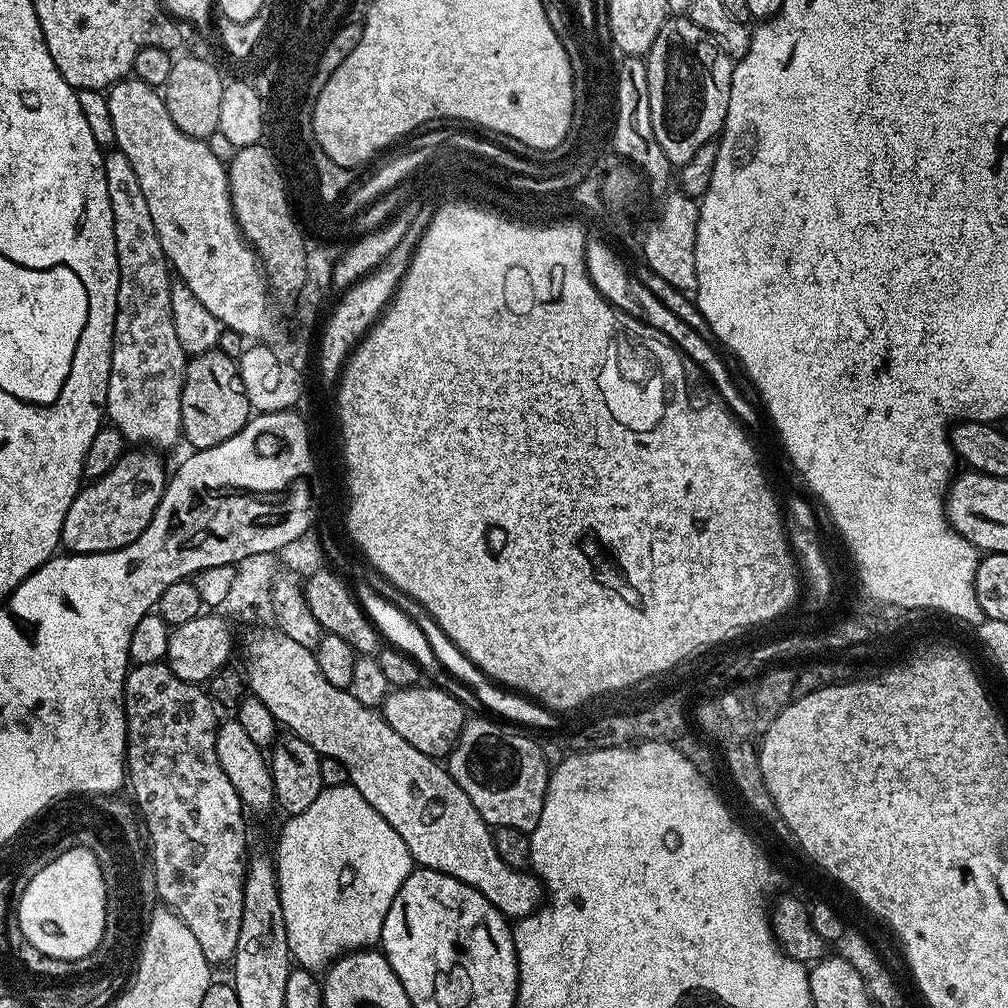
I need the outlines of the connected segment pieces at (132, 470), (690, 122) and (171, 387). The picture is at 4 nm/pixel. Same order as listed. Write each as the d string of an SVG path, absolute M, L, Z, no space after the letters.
M125 451L114 470L81 487L74 502L70 502L70 510L66 510L66 522L60 535L61 545L69 553L113 552L134 542L134 538L146 530L150 518L154 518L154 510L158 510L169 473L164 472L164 464L158 457L144 452L147 451Z
M673 15L658 30L654 46L646 54L648 66L648 97L650 98L650 122L654 126L654 138L674 166L690 162L704 144L713 143L719 137L730 106L730 82L732 81L733 57L718 43L716 37L706 34L702 26L694 26L687 15Z
M112 150L105 155L104 173L106 174L106 190L110 194L110 210L114 218L114 242L116 243L116 253L118 254L118 298L116 299L116 321L114 322L114 338L112 339L112 361L110 362L110 378L108 379L108 389L106 390L107 419L111 427L117 428L123 434L125 441L132 446L148 446L153 444L156 448L172 448L176 443L181 443L182 433L182 386L184 385L184 366L186 357L181 344L178 343L178 334L174 331L174 314L170 310L170 290L173 281L170 277L170 265L164 256L162 242L158 242L158 230L154 230L154 221L150 218L150 210L146 206L146 197L142 195L142 185L138 183L138 174L134 174L134 166L130 166L130 158L122 154L119 150Z

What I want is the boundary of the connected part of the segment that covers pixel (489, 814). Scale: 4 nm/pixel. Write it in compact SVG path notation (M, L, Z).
M480 718L465 719L458 742L446 757L446 770L454 778L454 782L458 782L462 790L466 790L466 798L474 802L474 810L478 810L480 817L493 829L513 828L530 834L538 826L538 818L542 814L544 805L544 795L548 793L550 775L550 769L543 761L540 744L528 737L531 735L507 723L497 722L492 718L476 719Z

